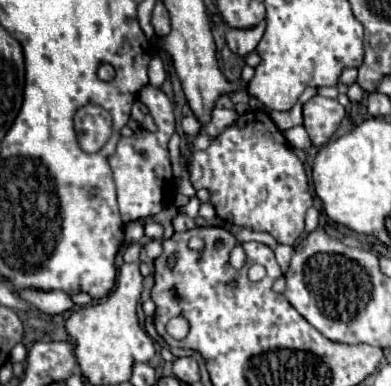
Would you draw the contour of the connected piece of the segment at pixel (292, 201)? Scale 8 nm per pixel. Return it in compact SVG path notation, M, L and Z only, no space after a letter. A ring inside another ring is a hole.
M255 111L247 113L247 117L239 117L235 125L227 127L205 151L193 151L189 161L189 180L195 189L209 189L211 203L227 223L247 227L251 231L267 231L281 245L293 245L303 235L303 219L305 211L313 205L313 197L309 195L307 175L303 163L297 159L293 149L287 145L283 133L275 127L269 115Z

